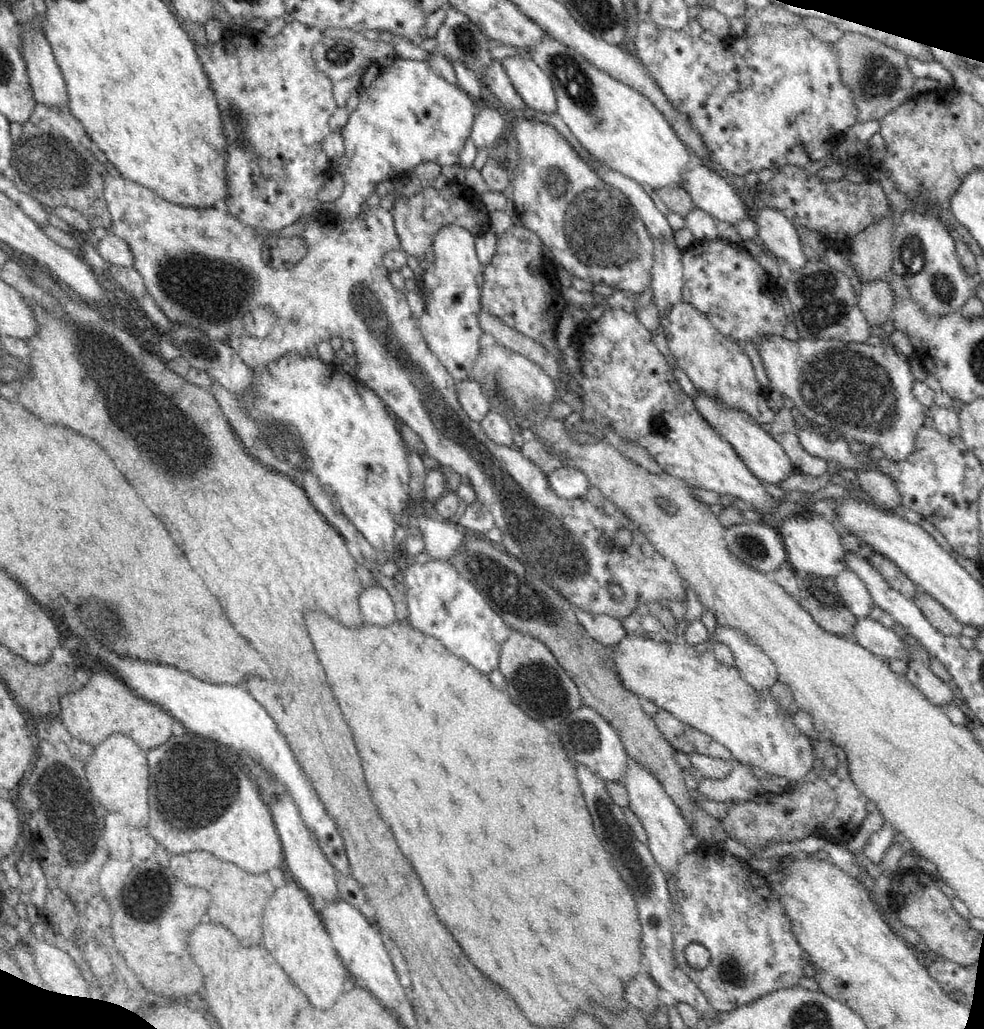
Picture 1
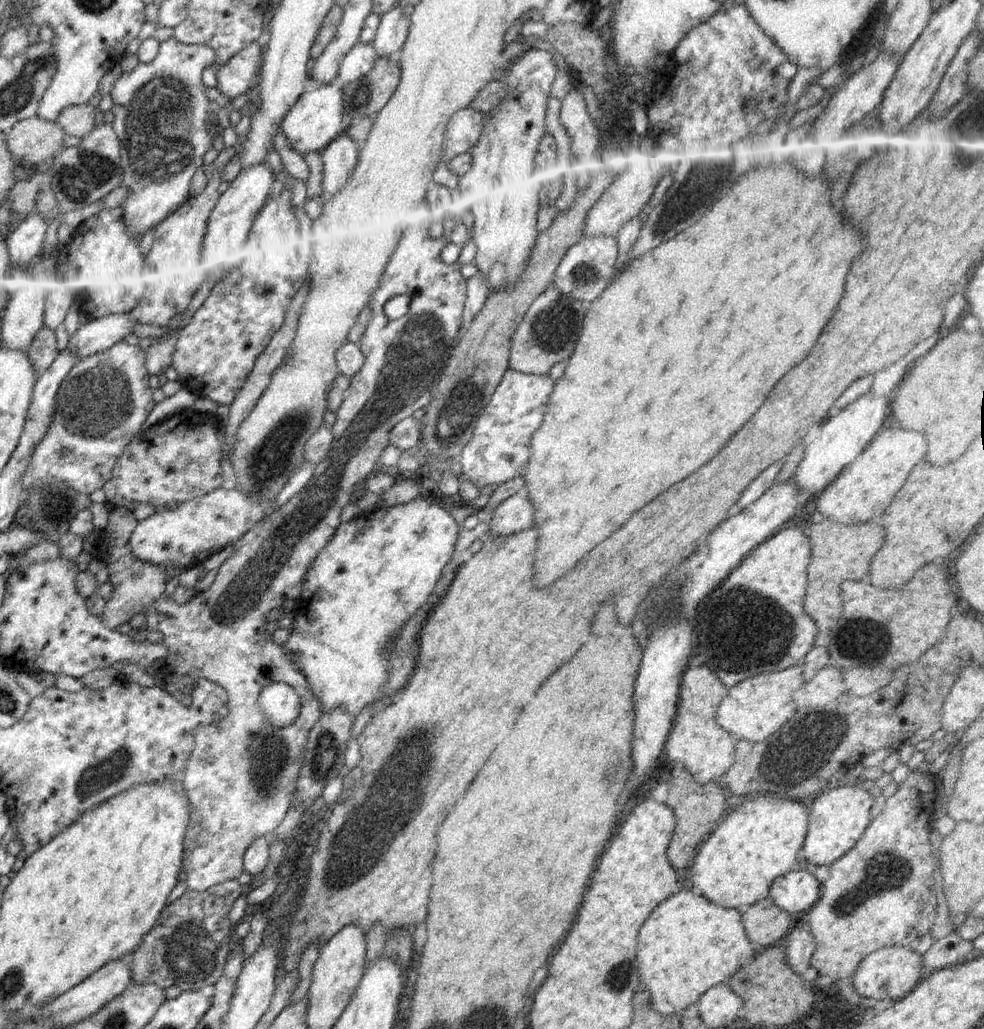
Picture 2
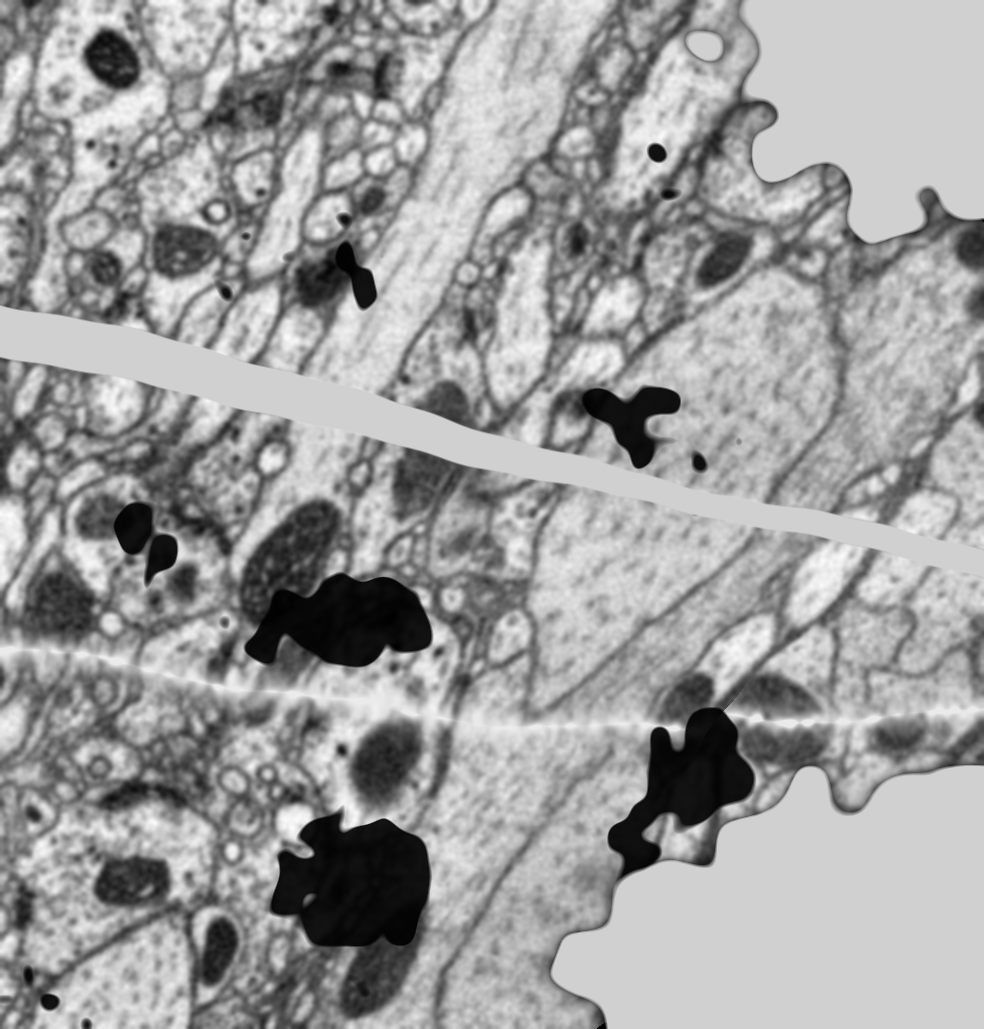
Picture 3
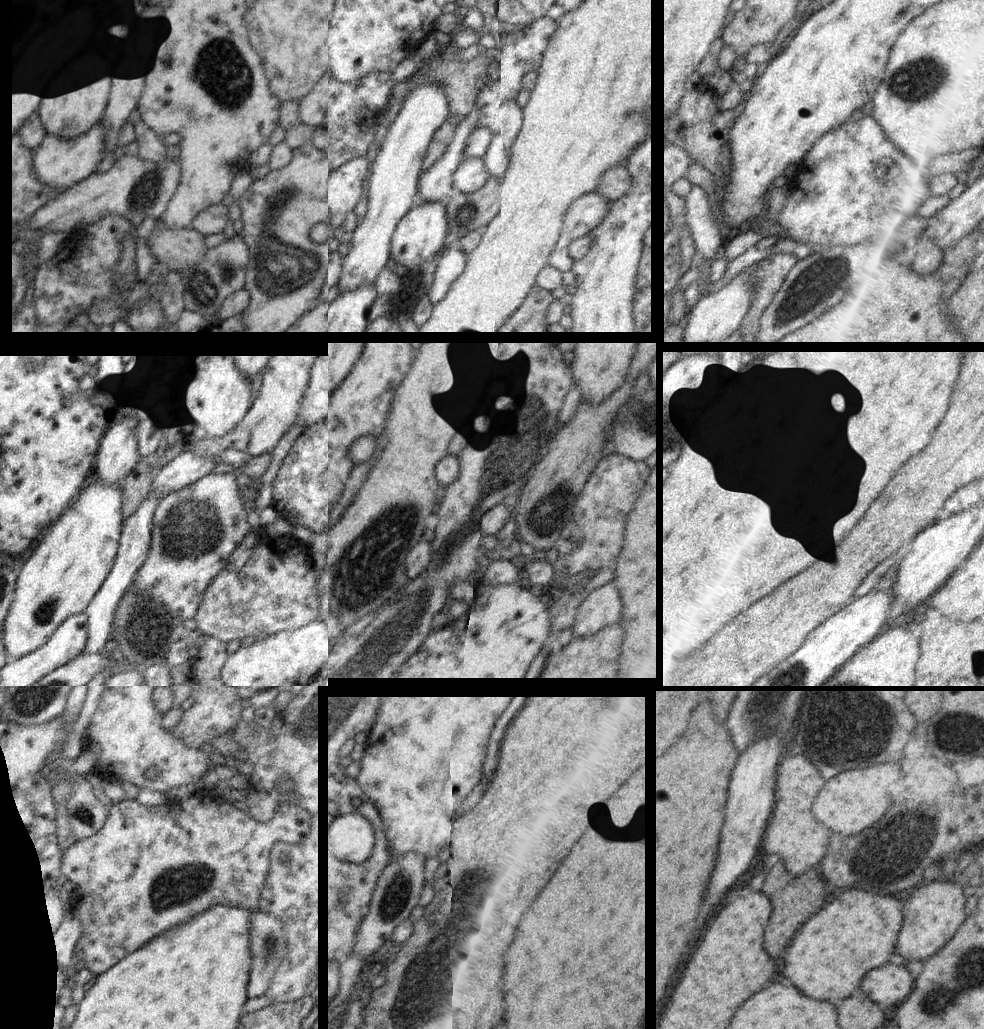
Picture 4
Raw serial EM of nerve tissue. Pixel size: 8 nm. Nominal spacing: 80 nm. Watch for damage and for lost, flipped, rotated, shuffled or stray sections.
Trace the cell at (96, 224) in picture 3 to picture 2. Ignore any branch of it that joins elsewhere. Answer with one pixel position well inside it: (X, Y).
(35, 141)

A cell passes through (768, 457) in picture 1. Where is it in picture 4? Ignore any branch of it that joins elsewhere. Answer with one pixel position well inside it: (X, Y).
(335, 351)

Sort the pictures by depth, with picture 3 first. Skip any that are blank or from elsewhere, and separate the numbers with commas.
3, 4, 2, 1

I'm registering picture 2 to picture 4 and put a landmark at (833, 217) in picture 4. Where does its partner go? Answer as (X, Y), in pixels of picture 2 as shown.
(706, 118)

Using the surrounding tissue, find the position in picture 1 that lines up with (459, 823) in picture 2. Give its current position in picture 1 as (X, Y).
(91, 456)

